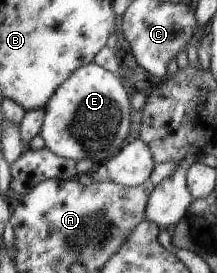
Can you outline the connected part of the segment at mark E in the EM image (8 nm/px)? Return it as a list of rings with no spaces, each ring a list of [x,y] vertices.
[[[93,62],[75,69],[45,105],[40,133],[45,146],[65,159],[78,161],[87,158],[99,166],[105,165],[119,153],[127,139],[132,118],[129,101],[117,74]]]

